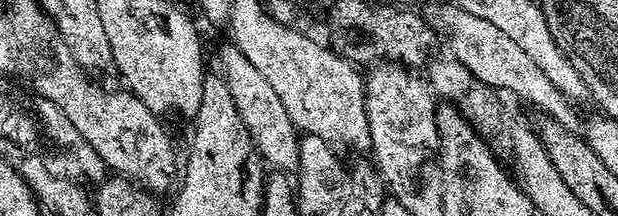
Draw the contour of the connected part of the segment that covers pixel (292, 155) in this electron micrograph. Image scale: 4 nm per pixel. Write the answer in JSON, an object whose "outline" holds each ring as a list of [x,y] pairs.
{"outline":[[[226,41],[226,44],[219,49],[216,71],[228,85],[228,93],[232,93],[232,105],[236,105],[236,113],[240,113],[248,129],[254,150],[269,166],[271,163],[271,168],[279,172],[293,172],[298,165],[300,132],[294,126],[292,117],[288,117],[288,109],[284,109],[280,97],[276,97],[272,85],[264,81],[264,73],[260,73],[260,69],[256,69],[256,65],[252,65],[252,61],[244,57],[242,50],[233,41]]]}

